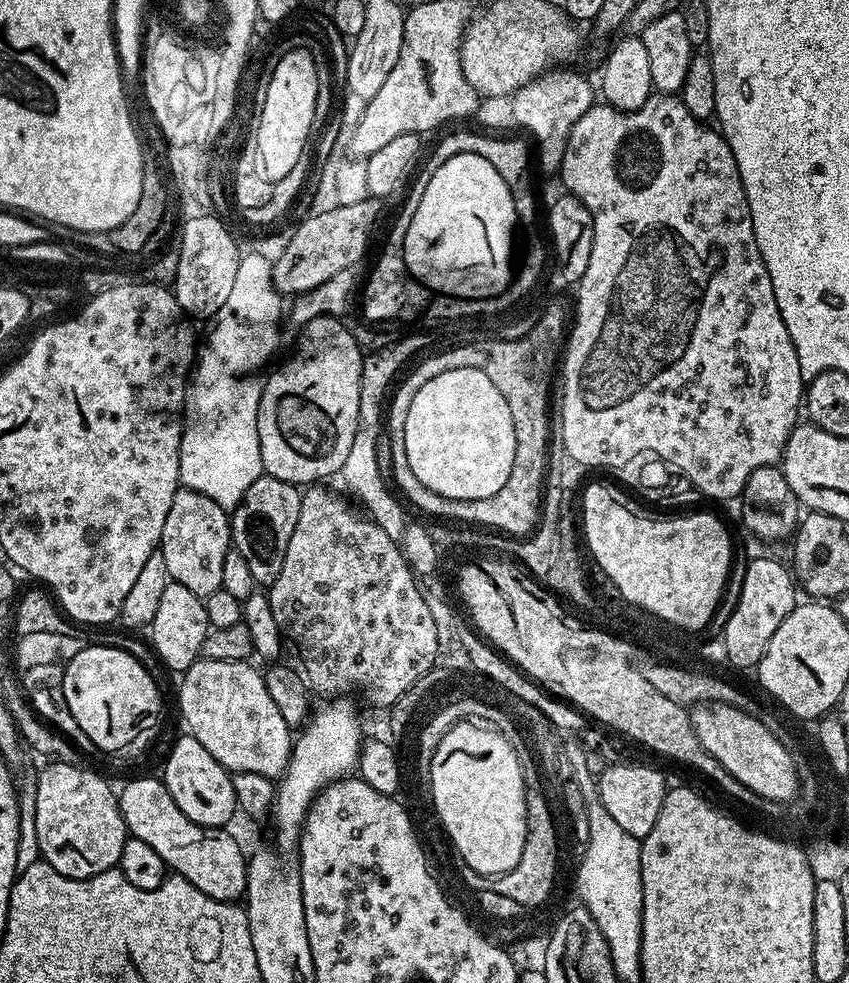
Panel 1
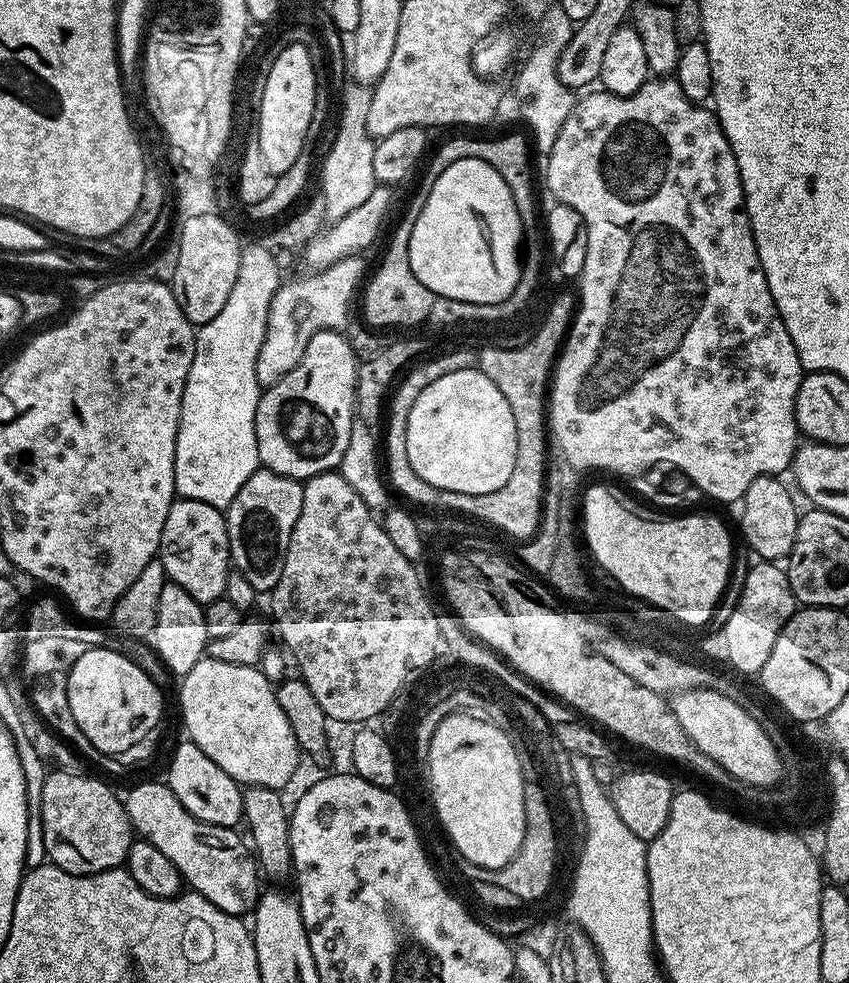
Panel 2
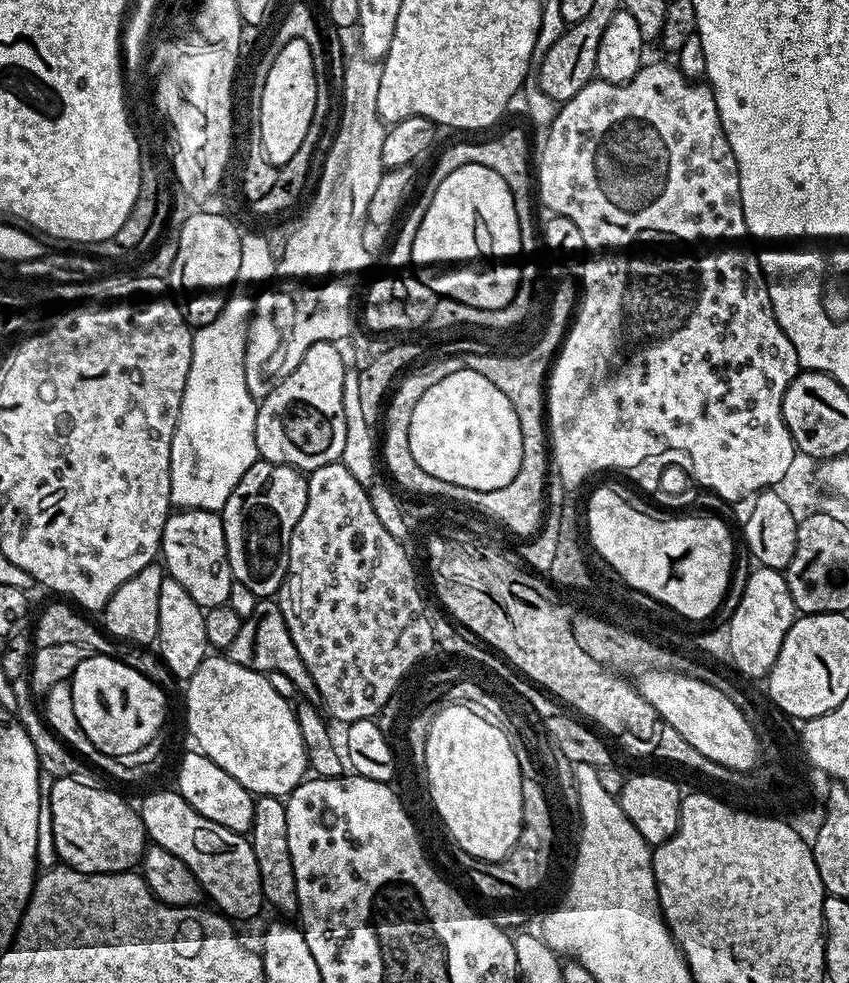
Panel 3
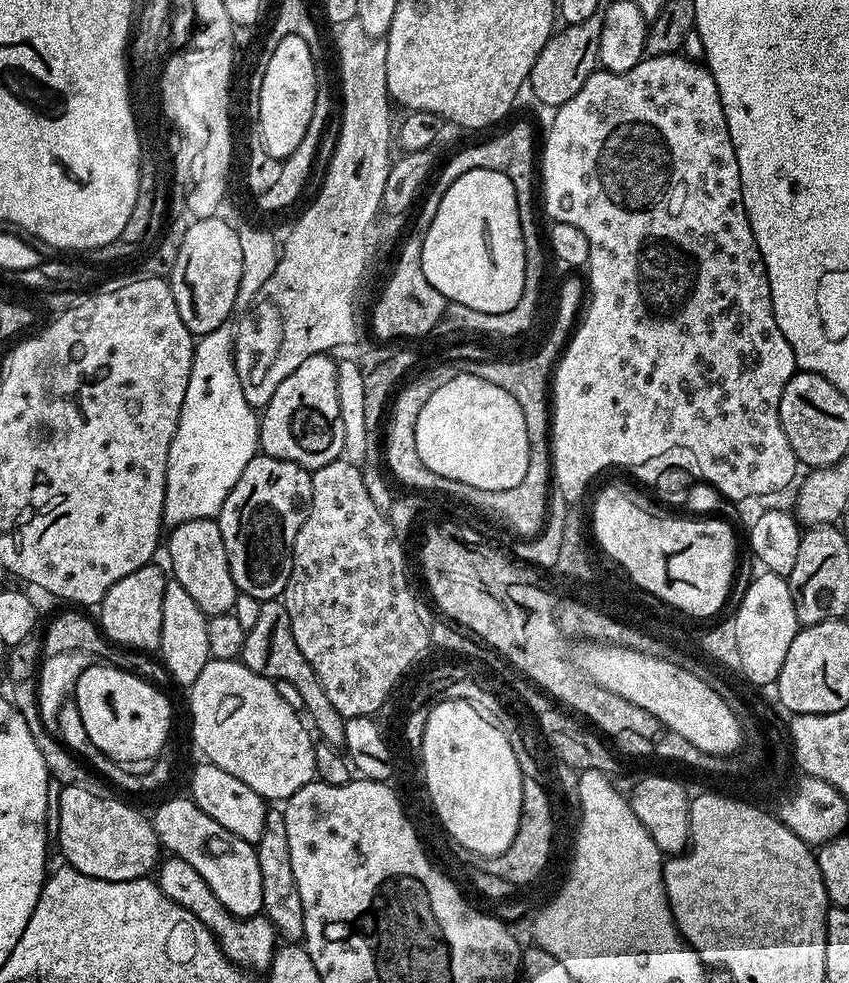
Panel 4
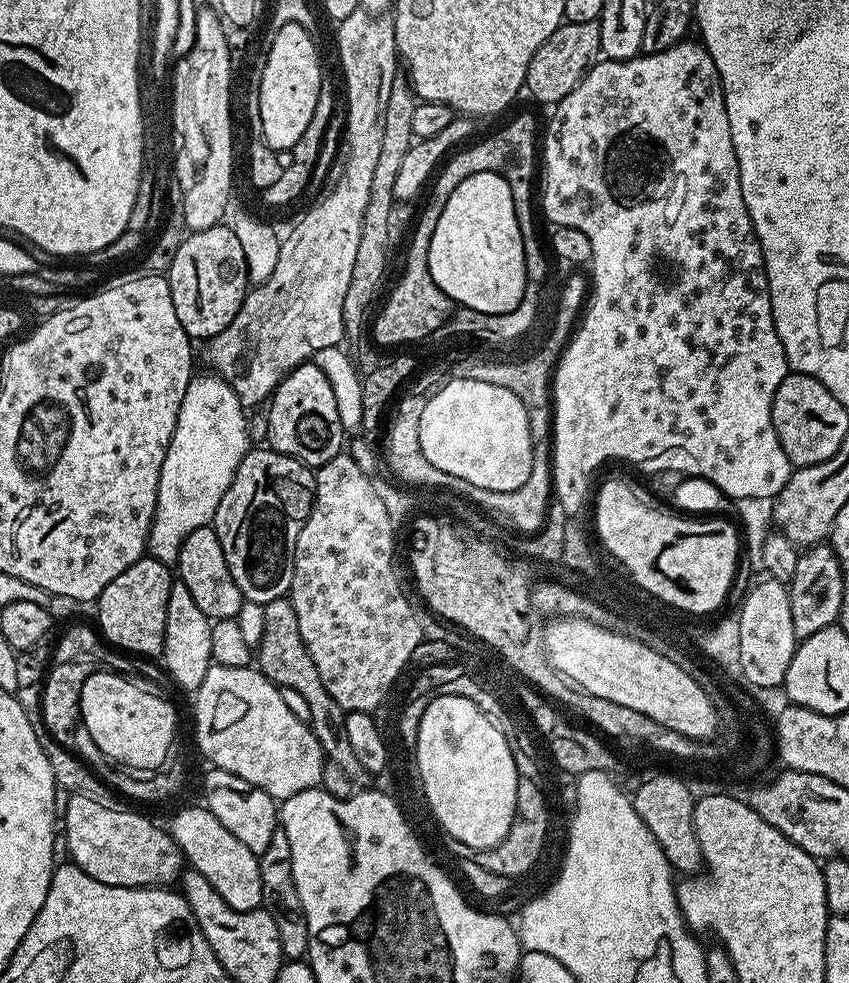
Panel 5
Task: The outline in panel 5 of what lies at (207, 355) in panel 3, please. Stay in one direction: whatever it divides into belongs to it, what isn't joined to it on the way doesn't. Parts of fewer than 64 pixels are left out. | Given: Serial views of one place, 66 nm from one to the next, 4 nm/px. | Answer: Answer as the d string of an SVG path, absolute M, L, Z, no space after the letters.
M211 386L212 388L196 388L193 387L189 391L188 395L184 397L184 400L180 404L178 410L178 422L174 422L174 434L170 438L170 446L166 450L166 458L162 458L162 466L158 470L158 478L156 479L156 489L154 490L154 502L150 508L150 518L146 526L144 527L144 534L141 537L141 547L143 555L153 556L162 561L167 568L177 570L181 565L181 553L185 541L188 537L193 535L195 531L202 527L209 527L212 523L212 515L214 514L214 506L218 502L218 498L222 494L222 490L226 486L226 482L232 478L233 472L236 469L236 465L241 459L242 453L245 451L246 445L246 416L244 418L241 405L236 403L234 397L227 391L227 389L219 386Z

